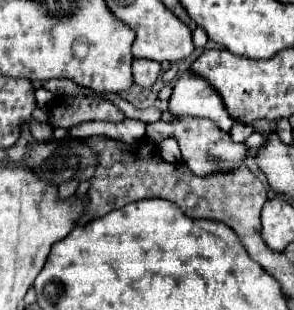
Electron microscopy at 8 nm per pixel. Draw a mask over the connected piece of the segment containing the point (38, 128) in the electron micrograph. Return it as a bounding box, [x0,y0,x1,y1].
[29,117,53,143]

